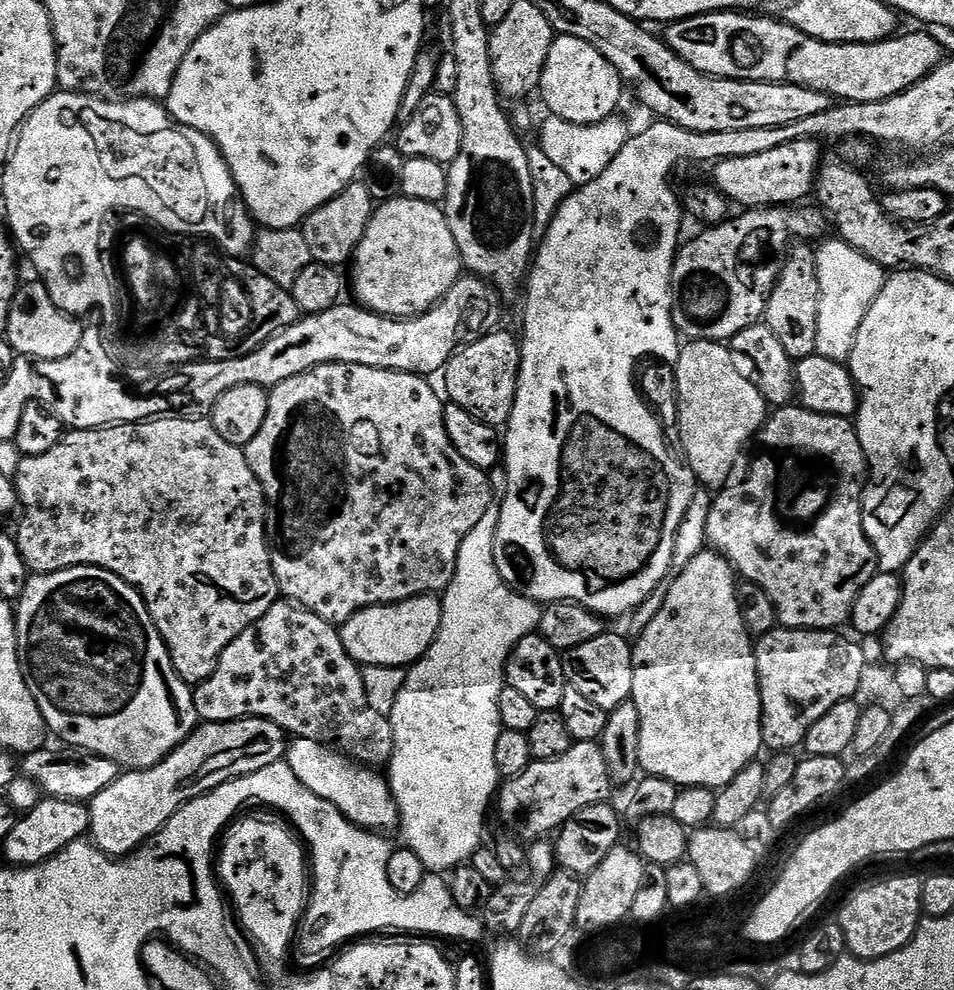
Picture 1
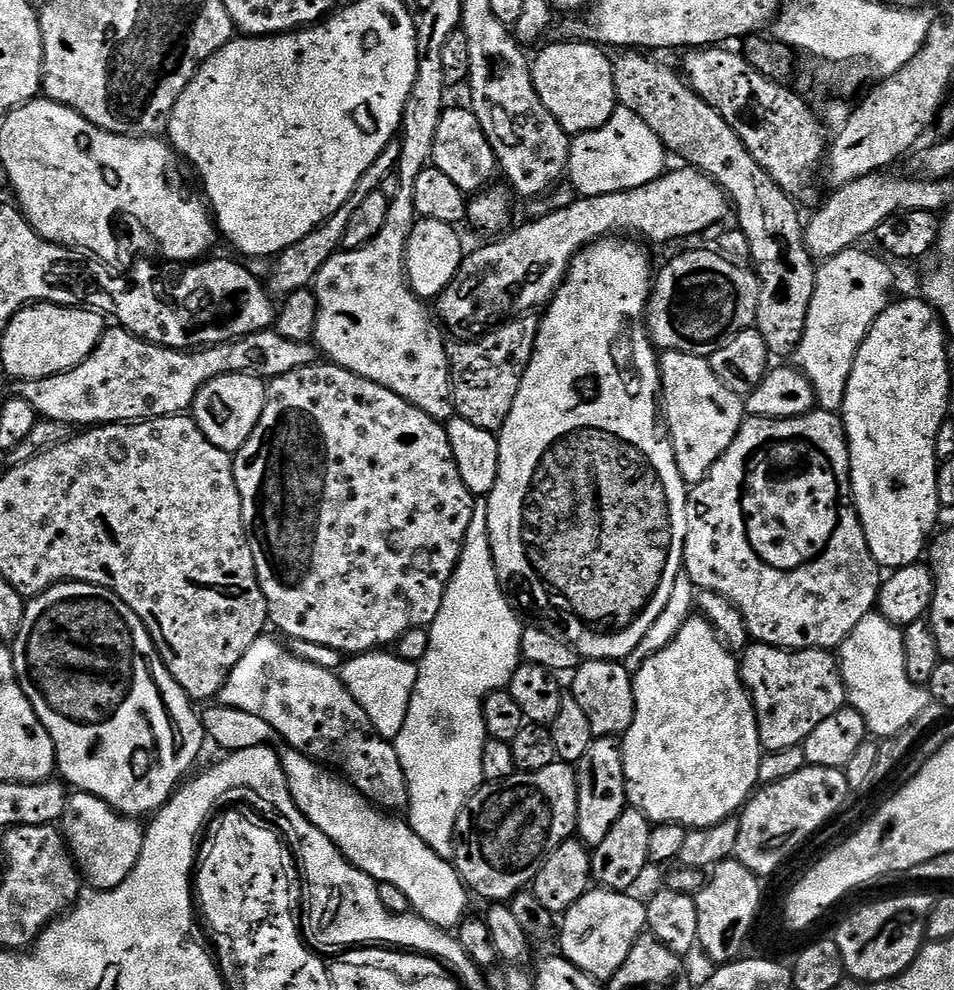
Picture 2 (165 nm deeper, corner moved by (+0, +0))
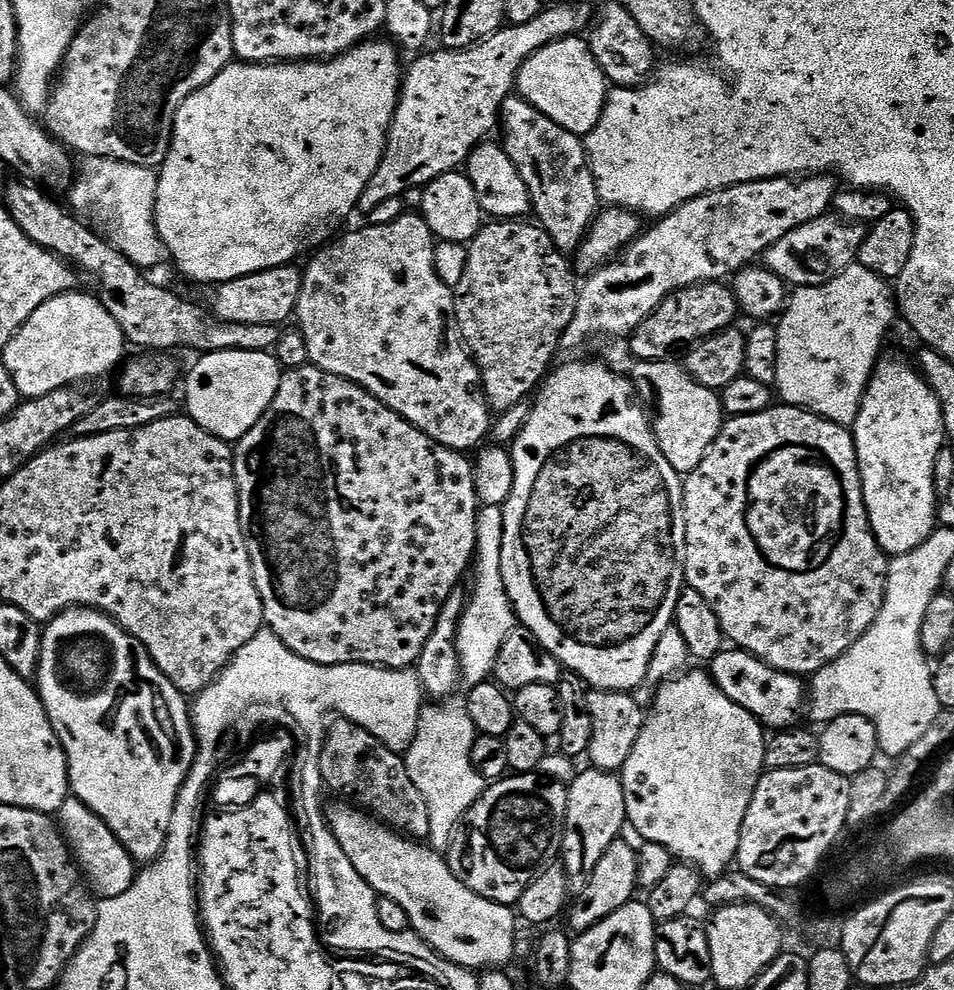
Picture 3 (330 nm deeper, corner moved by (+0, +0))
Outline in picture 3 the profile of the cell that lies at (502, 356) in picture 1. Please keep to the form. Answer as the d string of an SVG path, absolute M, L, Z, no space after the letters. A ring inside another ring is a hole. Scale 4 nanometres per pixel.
M488 222L481 227L478 235L467 245L468 261L466 262L466 271L462 274L458 288L464 291L464 297L459 297L454 313L455 319L460 319L460 332L463 343L466 345L471 357L476 361L476 366L480 370L480 383L484 393L484 399L487 400L489 409L493 413L499 414L510 410L516 404L523 404L539 389L542 381L547 377L550 369L553 367L552 359L556 352L561 351L560 335L570 326L574 318L576 309L576 298L578 295L578 276L570 263L569 257L557 248L556 243L550 238L550 234L535 223L524 224L528 222Z

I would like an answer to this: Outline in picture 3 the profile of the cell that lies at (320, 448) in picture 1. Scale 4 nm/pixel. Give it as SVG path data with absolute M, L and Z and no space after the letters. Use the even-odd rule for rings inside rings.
M305 366L293 368L281 375L278 394L274 394L274 402L270 402L266 414L262 414L260 421L235 445L234 463L236 465L236 485L240 495L240 525L242 534L246 538L246 550L250 554L254 582L258 586L258 594L262 598L264 622L269 629L272 627L271 635L277 636L288 647L288 651L293 657L301 656L304 659L301 661L312 666L318 664L372 664L375 668L412 668L422 654L422 646L426 646L426 638L430 638L430 634L438 622L438 614L442 610L446 598L450 598L450 594L457 591L459 584L456 583L463 578L464 571L466 571L466 576L476 554L476 518L482 505L480 499L476 497L474 474L472 473L473 461L465 453L456 452L452 448L434 442L434 438L430 438L410 422L406 422L406 418L402 418L397 412L387 408L378 398L374 398L366 389L359 388L354 382L324 372L315 366Z

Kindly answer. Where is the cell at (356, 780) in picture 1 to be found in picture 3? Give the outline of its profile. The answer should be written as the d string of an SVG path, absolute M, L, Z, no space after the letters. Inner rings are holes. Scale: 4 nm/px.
M348 802L327 805L326 819L334 838L338 838L338 846L350 858L354 870L362 874L366 883L376 891L377 897L388 896L402 910L406 910L406 918L411 931L421 936L433 952L444 957L452 964L473 970L503 969L512 960L516 952L516 924L518 916L507 904L495 904L493 900L474 894L450 870L447 859L441 853L424 842L413 842L401 833L383 825L367 811Z

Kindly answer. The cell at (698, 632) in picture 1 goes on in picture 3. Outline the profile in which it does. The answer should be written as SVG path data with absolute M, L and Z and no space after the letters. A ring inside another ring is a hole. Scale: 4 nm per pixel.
M688 672L685 676L677 675L669 678L655 689L654 699L651 701L650 711L647 713L642 734L638 734L638 742L634 742L634 750L630 750L630 758L626 758L622 769L622 783L624 785L624 797L626 798L627 823L641 837L641 841L666 846L666 850L672 852L677 861L687 862L693 868L699 870L705 877L715 878L723 876L733 867L740 841L742 822L746 818L746 810L750 806L750 798L754 798L754 790L758 786L760 777L764 775L764 745L766 743L766 729L760 721L756 720L749 712L742 710L712 681L711 675L704 672Z

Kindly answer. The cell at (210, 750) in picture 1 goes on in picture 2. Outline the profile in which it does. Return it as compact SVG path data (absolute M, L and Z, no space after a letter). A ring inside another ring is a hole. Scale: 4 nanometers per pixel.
M73 791L69 795L62 817L64 841L89 889L109 892L126 882L142 854L145 829L140 824L139 819L117 812L94 794Z

